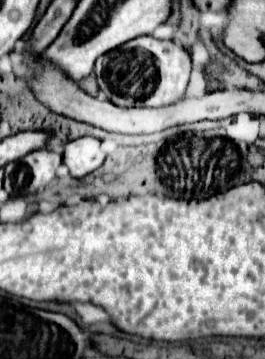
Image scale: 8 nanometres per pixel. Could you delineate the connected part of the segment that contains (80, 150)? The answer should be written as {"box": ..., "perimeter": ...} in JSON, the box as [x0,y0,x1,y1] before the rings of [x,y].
{"box":[64,136,106,178],"perimeter":[[[94,136],[76,138],[64,146],[64,164],[74,178],[82,178],[94,172],[104,164],[104,160],[106,152],[102,150],[102,142]]]}

